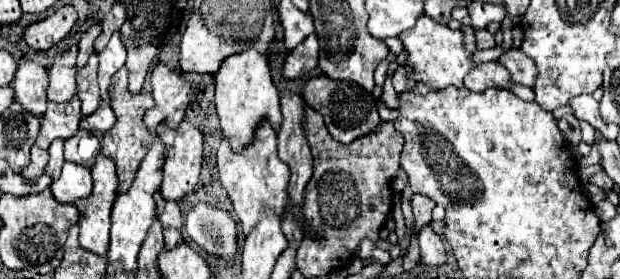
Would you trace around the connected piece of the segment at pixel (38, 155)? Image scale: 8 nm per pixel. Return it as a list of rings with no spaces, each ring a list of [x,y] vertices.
[[[34,144],[34,146],[32,146],[32,160],[30,160],[30,164],[22,170],[22,176],[28,178],[28,180],[32,180],[32,178],[44,174],[46,164],[48,164],[48,150],[40,150],[40,148]]]

